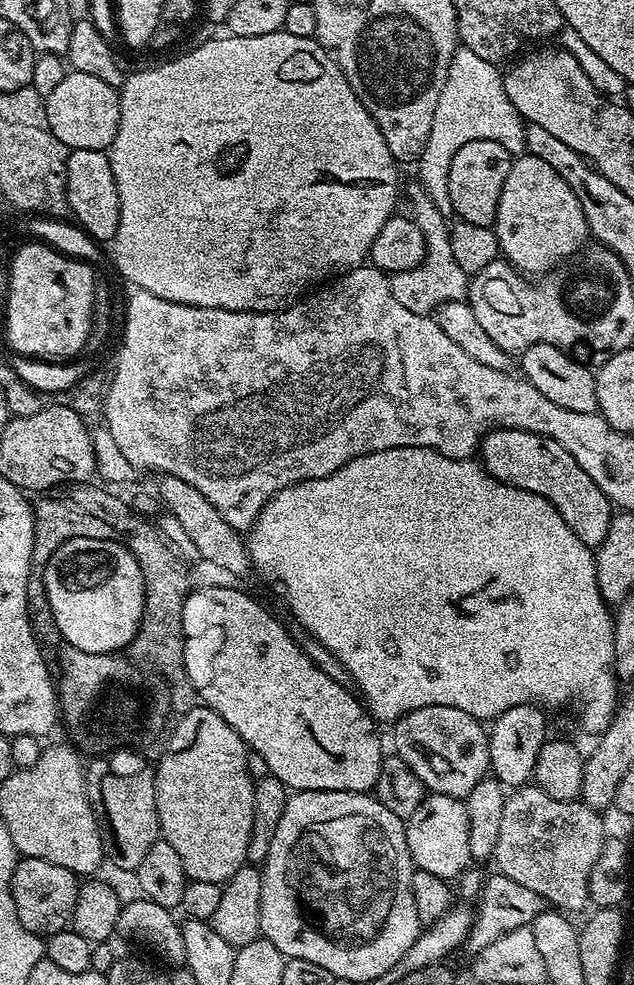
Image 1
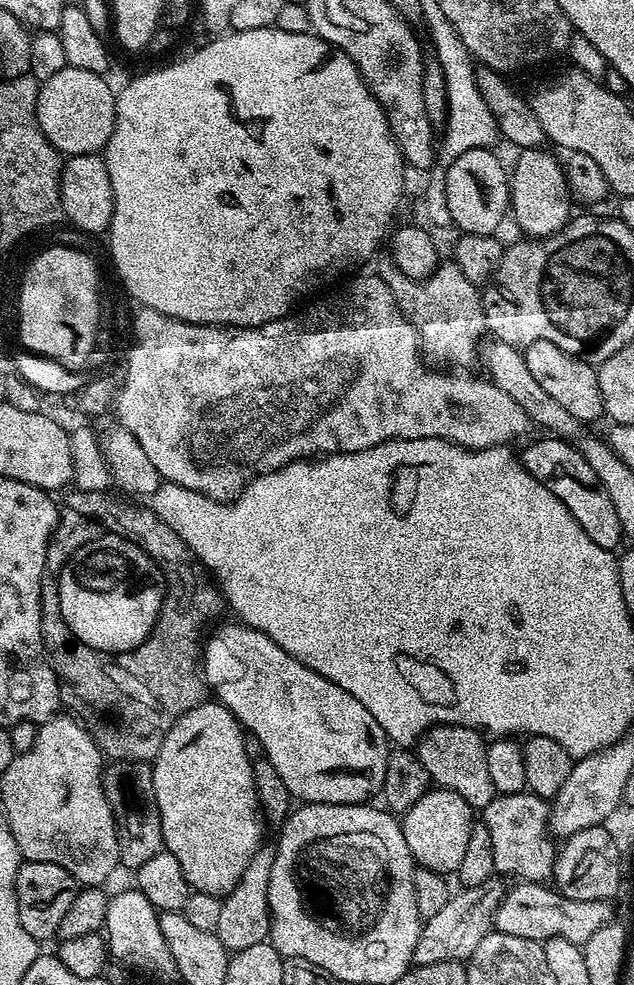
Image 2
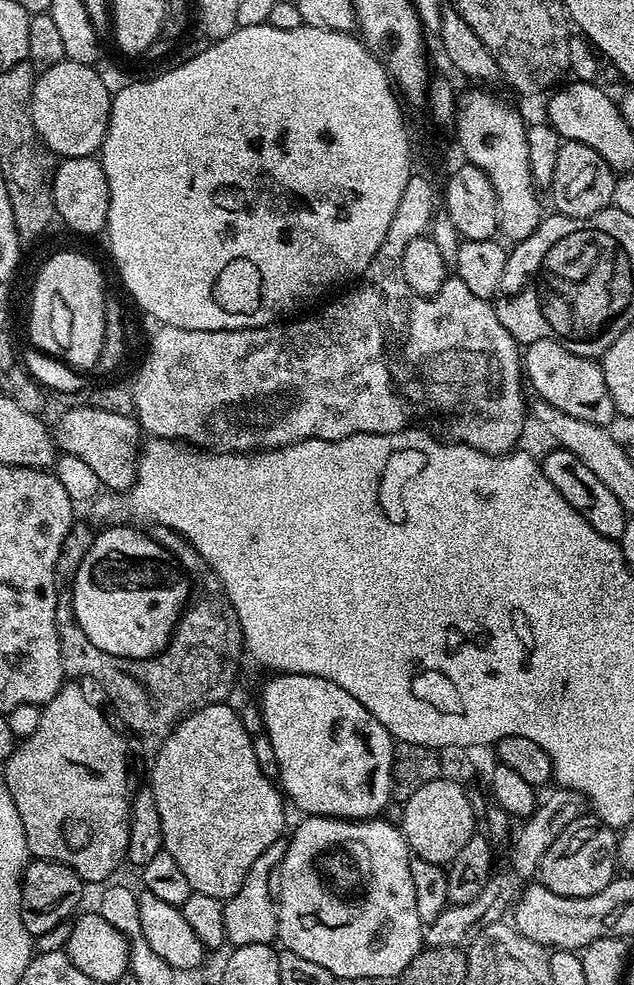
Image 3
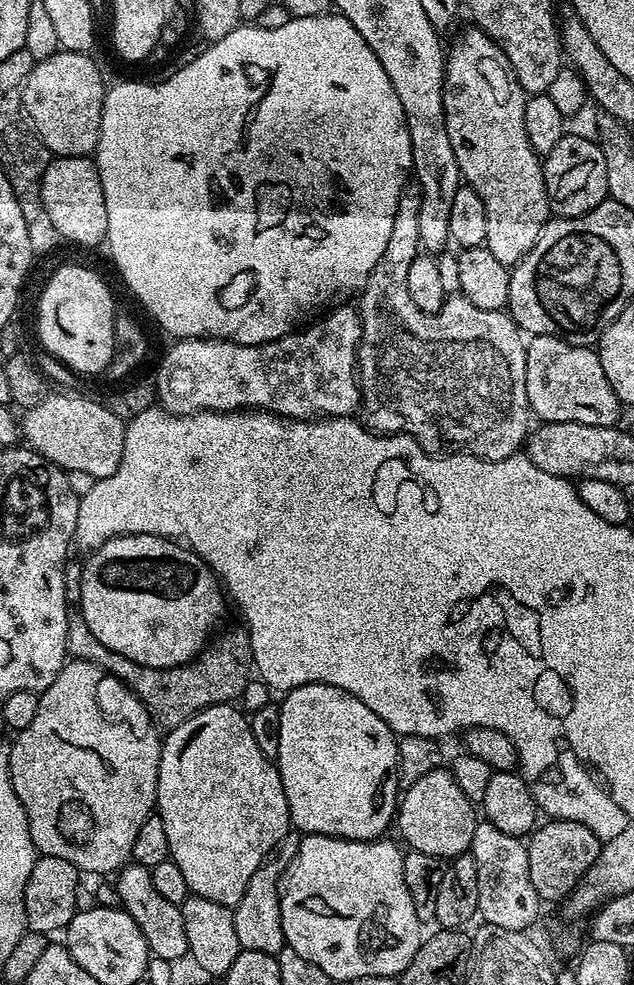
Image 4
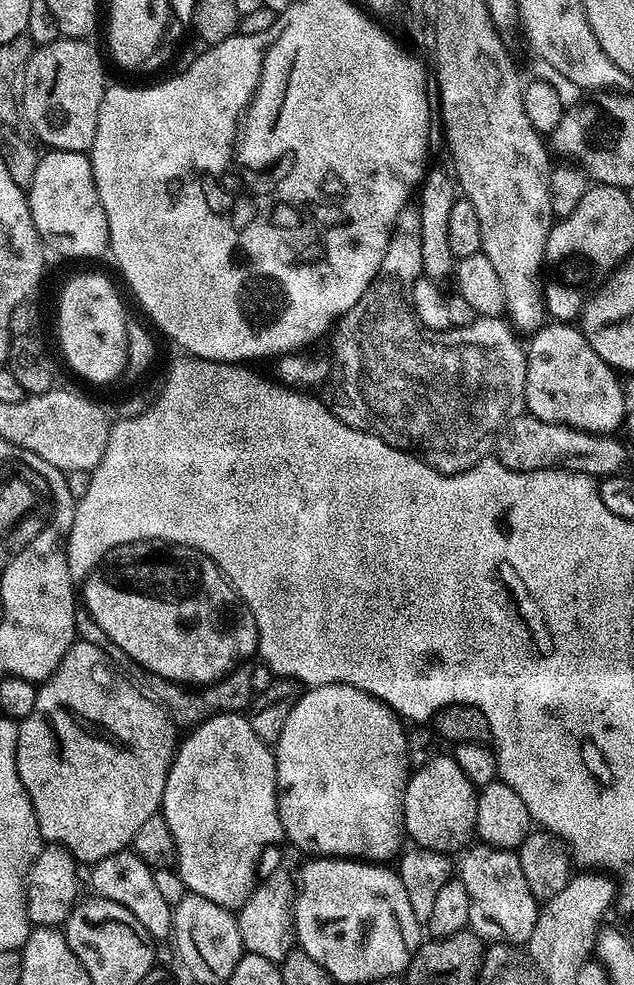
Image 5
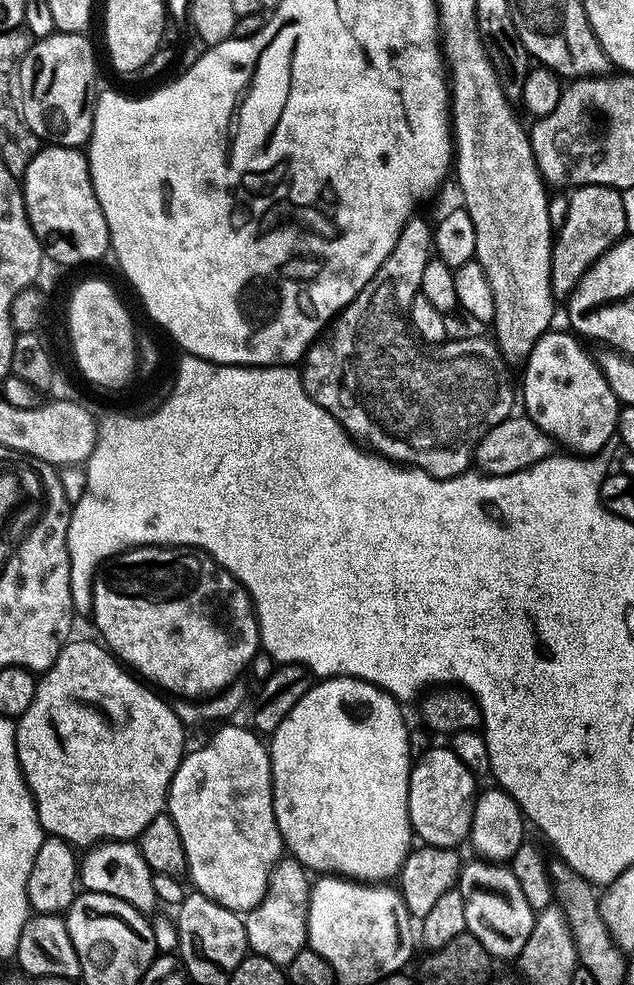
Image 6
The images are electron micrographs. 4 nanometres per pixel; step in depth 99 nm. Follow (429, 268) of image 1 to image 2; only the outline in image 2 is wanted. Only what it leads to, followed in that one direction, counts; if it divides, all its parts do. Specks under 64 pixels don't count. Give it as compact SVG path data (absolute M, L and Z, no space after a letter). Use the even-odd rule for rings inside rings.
M388 258L378 261L374 272L390 286L390 294L395 295L400 311L419 330L421 341L426 342L427 347L429 344L432 348L440 348L436 352L438 359L460 364L456 366L468 366L472 359L477 359L478 347L486 336L482 292L462 270L458 270L455 262L441 263L425 280L406 278Z

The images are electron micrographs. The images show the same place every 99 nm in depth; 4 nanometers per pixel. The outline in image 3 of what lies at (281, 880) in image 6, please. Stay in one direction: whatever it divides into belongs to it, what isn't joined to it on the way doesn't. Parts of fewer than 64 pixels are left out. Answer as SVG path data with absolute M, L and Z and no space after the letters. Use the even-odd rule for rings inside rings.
M284 838L270 842L270 846L266 846L266 850L258 854L254 866L250 866L238 894L224 901L226 941L229 945L241 948L255 944L272 944L279 937L276 917L278 904L274 899L274 873L279 869L281 858L286 854L287 845L287 839Z

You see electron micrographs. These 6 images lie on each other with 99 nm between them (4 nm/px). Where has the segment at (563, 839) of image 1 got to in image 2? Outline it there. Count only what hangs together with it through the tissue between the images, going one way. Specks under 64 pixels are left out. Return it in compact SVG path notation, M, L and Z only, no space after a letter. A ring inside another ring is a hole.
M527 790L510 795L498 794L488 806L482 809L480 818L490 832L497 873L512 874L516 876L514 878L527 883L545 883L551 879L558 850L548 830L548 813L549 803Z

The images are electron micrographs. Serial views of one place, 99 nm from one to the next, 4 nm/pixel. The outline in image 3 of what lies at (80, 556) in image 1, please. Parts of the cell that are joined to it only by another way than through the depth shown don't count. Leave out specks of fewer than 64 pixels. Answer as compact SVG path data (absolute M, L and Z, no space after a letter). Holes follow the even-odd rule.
M116 526L105 527L108 528L105 532L97 531L93 535L90 550L86 550L86 558L82 558L82 566L78 566L76 577L71 582L74 618L78 618L78 626L82 626L86 638L90 638L98 650L131 660L148 660L158 655L171 640L180 613L190 599L190 580L174 557L161 544L154 542L147 531L112 527Z

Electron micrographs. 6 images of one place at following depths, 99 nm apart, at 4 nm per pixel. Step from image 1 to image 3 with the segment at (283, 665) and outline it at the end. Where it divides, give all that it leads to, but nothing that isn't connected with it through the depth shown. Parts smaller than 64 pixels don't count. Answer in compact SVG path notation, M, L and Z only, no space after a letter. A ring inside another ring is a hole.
M293 672L276 674L271 678L273 680L265 686L264 697L259 697L258 703L260 711L264 713L264 732L273 743L278 758L278 770L280 771L278 784L283 795L290 801L291 807L293 804L294 807L301 808L301 813L310 816L335 816L338 820L370 820L379 817L383 813L380 811L387 806L388 800L393 799L392 754L394 741L392 735L386 730L386 726L382 726L382 722L378 722L378 718L374 718L374 714L370 714L370 710L366 710L366 706L362 706L362 702L358 702L358 698L354 698L354 694L346 694L346 690L342 690L342 686L334 686L334 682L326 682L326 678L318 678L310 674L294 674Z

